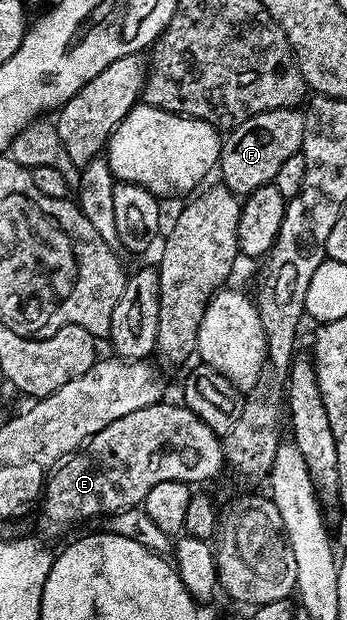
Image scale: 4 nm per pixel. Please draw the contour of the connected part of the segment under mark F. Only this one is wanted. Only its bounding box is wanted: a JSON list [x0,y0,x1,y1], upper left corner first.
[218,107,304,198]

